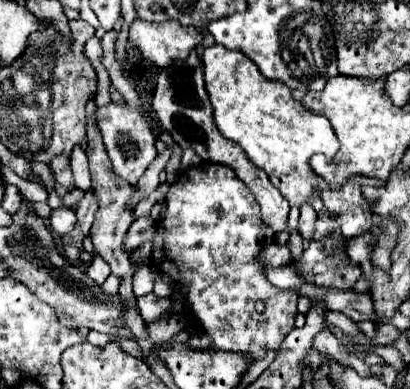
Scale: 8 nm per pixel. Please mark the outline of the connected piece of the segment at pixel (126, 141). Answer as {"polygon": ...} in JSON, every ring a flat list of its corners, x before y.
{"polygon":[[112,102,108,106,98,108,98,126,106,144,108,158,114,166,114,172,118,172,118,176,128,182,138,182,148,164,156,158,154,136,148,128,146,118,138,110,132,110,128,106,118,106]]}

